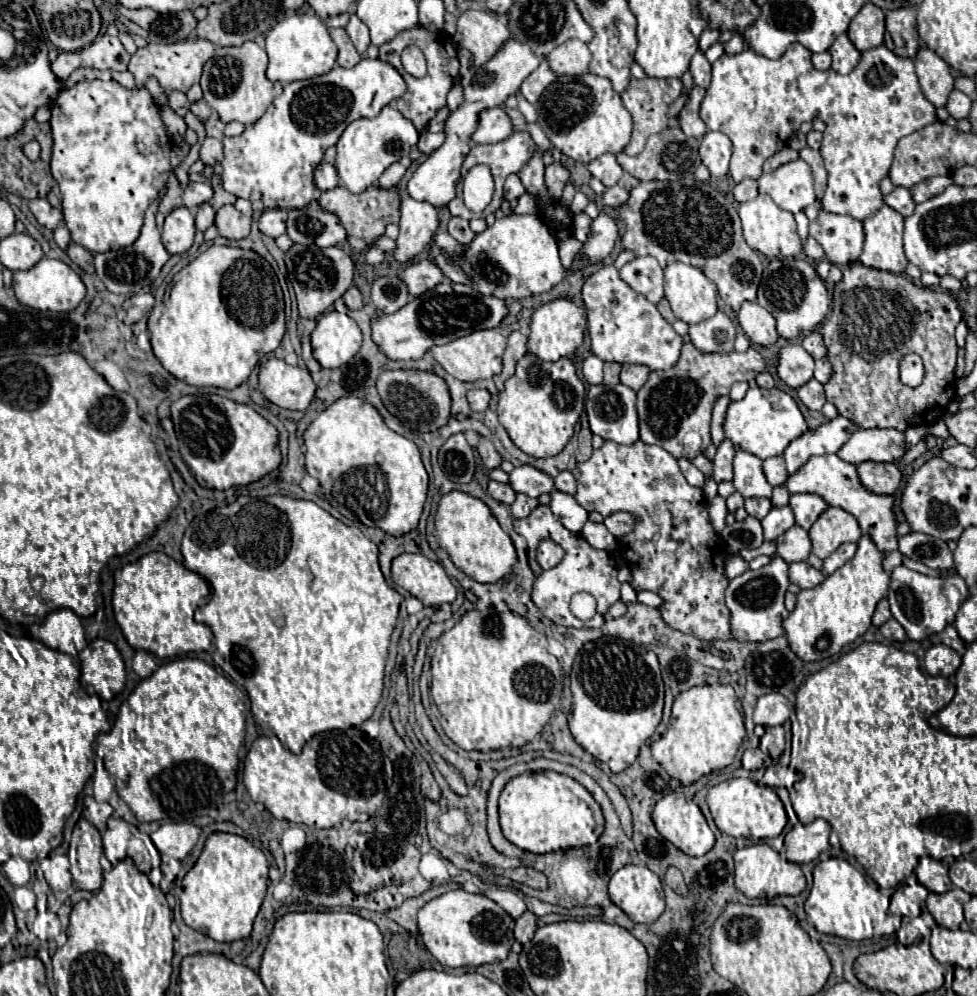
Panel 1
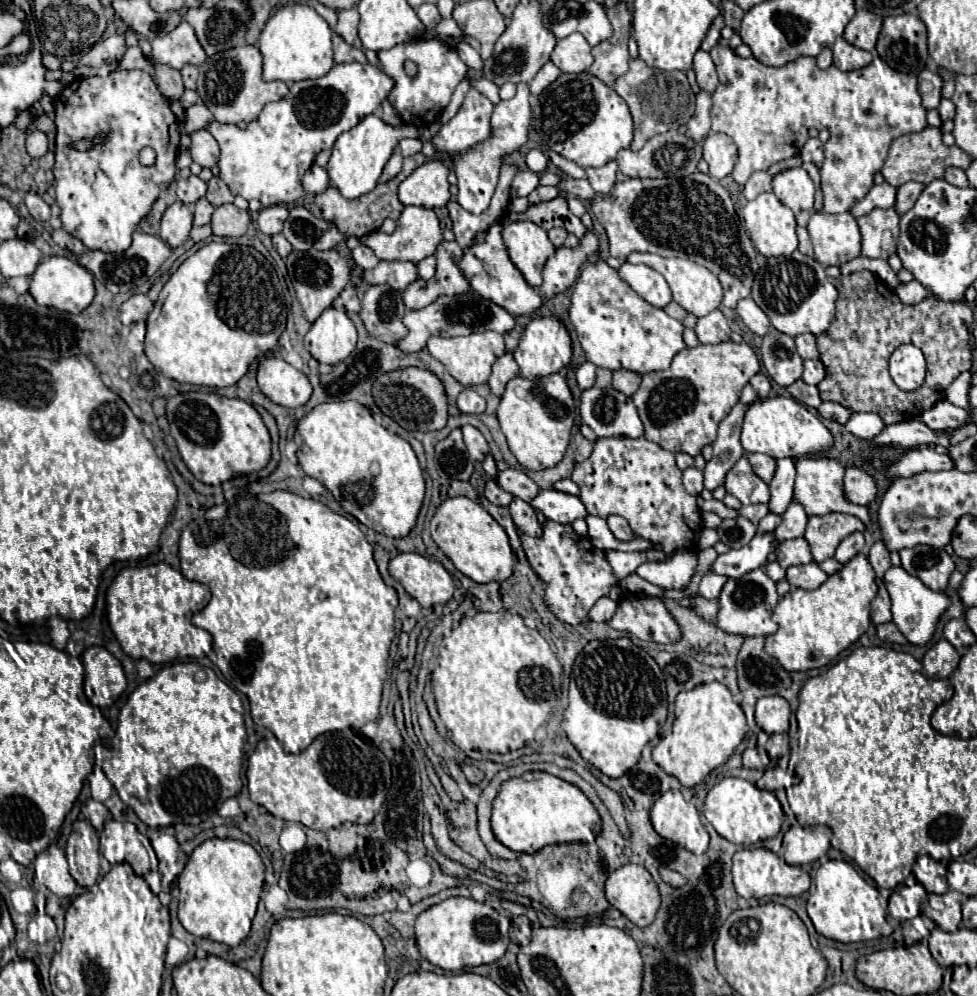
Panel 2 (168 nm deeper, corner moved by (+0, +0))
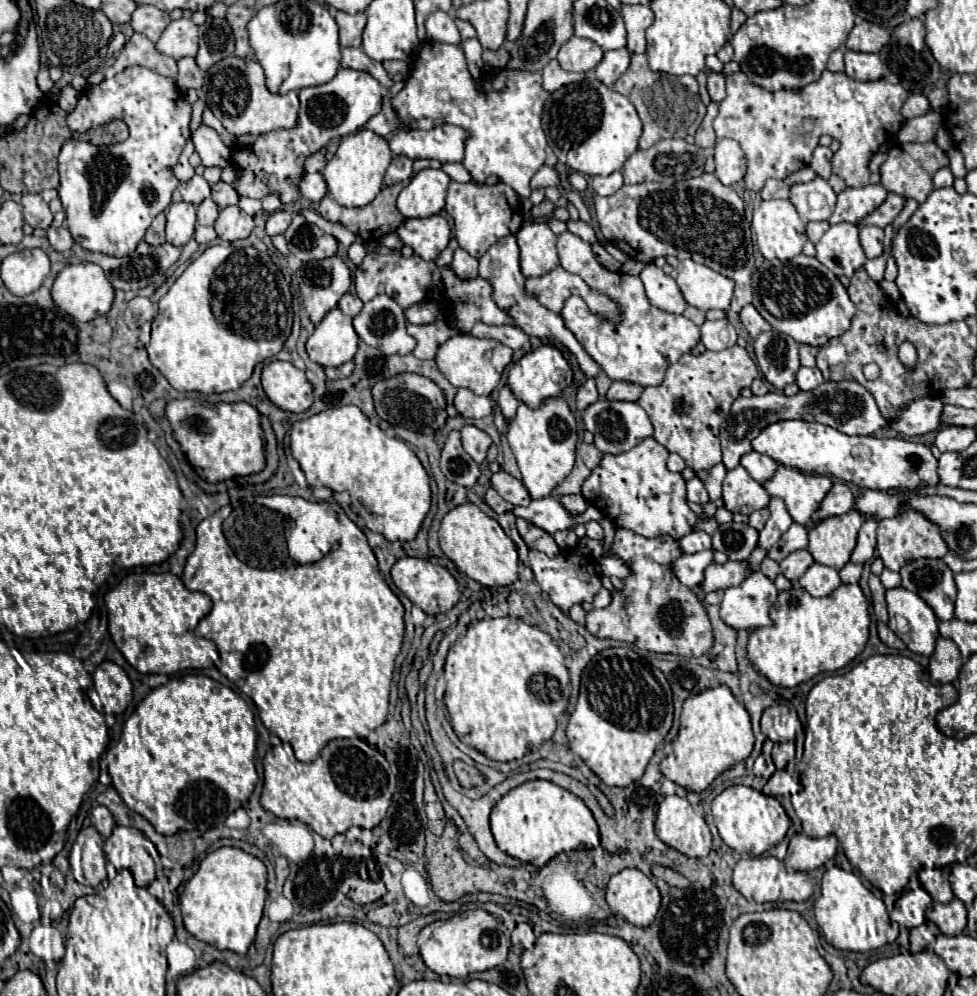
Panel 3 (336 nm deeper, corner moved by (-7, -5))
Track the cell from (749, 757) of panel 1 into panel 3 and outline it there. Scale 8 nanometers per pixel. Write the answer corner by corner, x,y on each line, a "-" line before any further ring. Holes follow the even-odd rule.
761,754
754,762
753,773
755,776
769,779
775,771
776,767
771,757
769,763
769,759

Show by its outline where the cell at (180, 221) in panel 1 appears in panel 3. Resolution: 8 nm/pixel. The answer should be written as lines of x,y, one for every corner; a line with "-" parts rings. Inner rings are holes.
172,203
168,207
166,213
168,221
166,221
166,241
182,247
186,245
192,235
194,235
194,227
196,227
196,207
192,203

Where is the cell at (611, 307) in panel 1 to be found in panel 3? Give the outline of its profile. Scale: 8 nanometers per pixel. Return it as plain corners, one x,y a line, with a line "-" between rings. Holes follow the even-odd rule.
568,231
558,235
558,257
560,265
566,271
580,275
592,291
602,291
604,295
614,299
622,309
620,323
612,323
602,319
600,315
594,315
582,297
570,297
560,313
564,325
574,333
574,337
580,341
586,353
602,367
602,371
610,379
632,381
642,387
660,385
666,367
670,363
676,363
700,341
700,329
692,321
688,321
682,315
664,313
652,307
646,299
640,277
608,271
596,261
590,243
584,243
580,237

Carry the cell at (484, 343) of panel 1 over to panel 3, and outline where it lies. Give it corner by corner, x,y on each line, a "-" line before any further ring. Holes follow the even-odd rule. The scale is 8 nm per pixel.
456,335
444,341
436,351
436,365
440,373
454,385
474,391
476,395
490,395
500,383
504,367
512,361
512,349
494,339
478,339
468,335

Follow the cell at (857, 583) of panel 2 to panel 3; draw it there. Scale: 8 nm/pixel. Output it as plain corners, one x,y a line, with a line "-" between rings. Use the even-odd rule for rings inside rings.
842,583
836,591
826,597
812,597
808,591
794,585
790,591
778,593
776,605
770,609
770,617
774,621
768,629
754,629
748,639
748,657
754,663
756,671
764,673
768,681
774,685
796,687
804,681
810,681
814,675
822,671
836,671
848,665
866,645
868,629
870,629
870,599
864,595
858,583

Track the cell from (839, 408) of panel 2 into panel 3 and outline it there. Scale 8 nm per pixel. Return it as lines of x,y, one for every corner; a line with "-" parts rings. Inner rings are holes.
840,381
840,383
824,383
814,391
800,391
794,397
786,397
784,393
766,393
762,397
738,397
730,409
730,415
724,419
720,427
720,443
722,443
722,463
730,471
740,465
742,455
750,451
750,441
764,429
764,425
782,419
804,419
816,421
822,425
830,425
848,435
872,435
876,429
882,427
882,415
874,397
856,381

